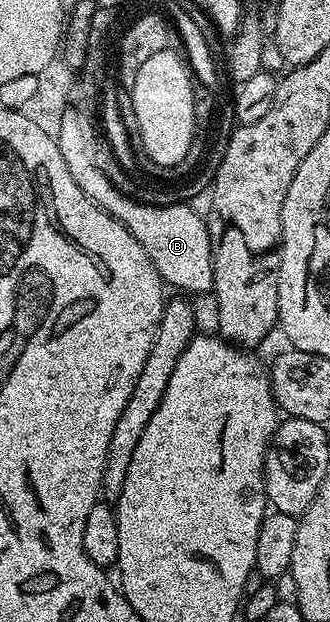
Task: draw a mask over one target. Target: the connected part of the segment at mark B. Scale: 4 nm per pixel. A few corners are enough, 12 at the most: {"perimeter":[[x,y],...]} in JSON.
{"perimeter":[[63,113],[59,153],[96,207],[143,245],[178,292],[213,290],[209,225],[188,202],[157,207],[95,165],[94,136]]}

